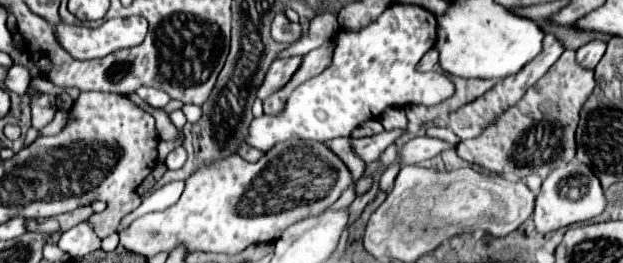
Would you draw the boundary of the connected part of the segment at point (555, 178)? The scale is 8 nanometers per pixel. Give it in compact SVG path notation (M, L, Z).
M568 162L560 168L556 168L554 172L550 172L550 176L542 182L542 190L536 198L534 224L536 224L538 232L548 234L548 232L554 232L554 230L570 226L570 224L592 220L592 218L600 216L604 212L604 208L606 208L606 196L604 196L604 190L602 190L598 178L592 174L592 170L586 168L584 164Z

